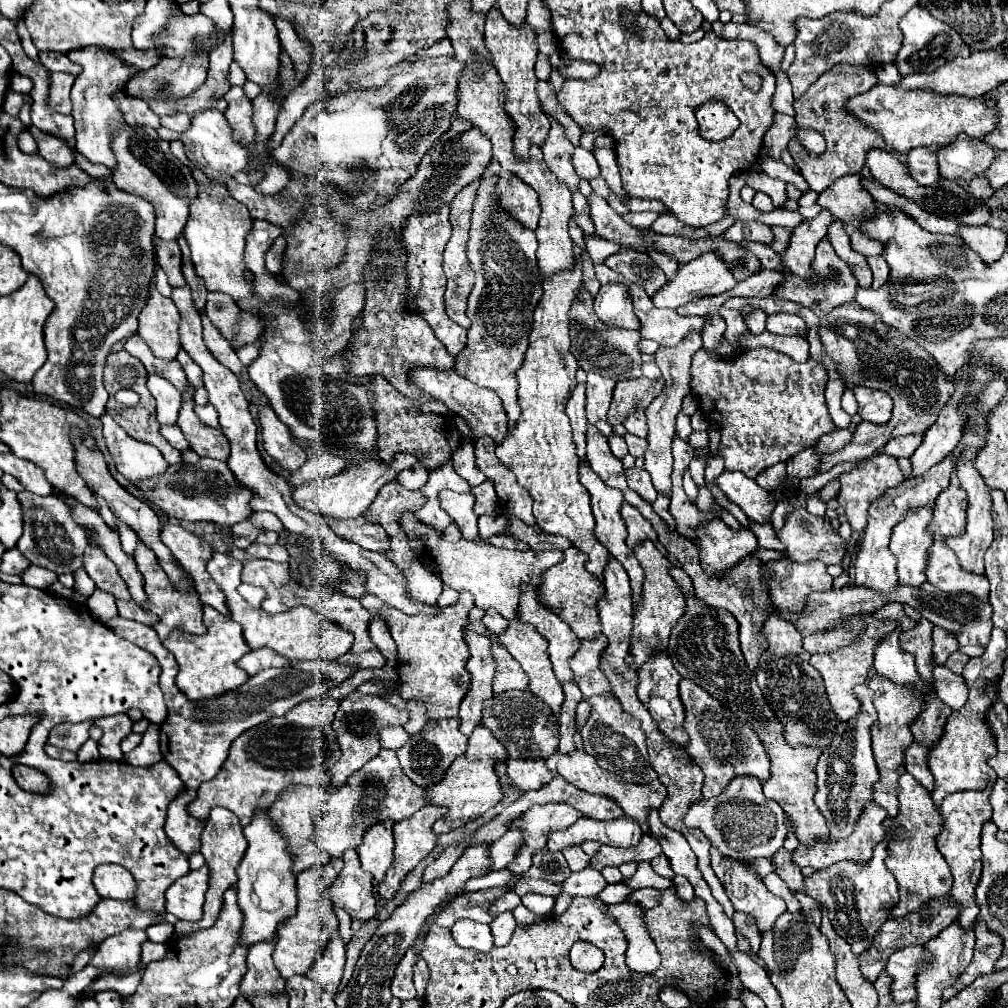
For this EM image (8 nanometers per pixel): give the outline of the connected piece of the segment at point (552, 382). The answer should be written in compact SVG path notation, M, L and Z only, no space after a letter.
M574 244L576 262L572 270L564 270L546 278L542 282L544 294L534 310L534 324L528 338L528 350L524 354L524 364L516 372L518 378L518 404L522 416L516 422L516 430L496 446L496 456L504 462L518 478L518 482L534 498L534 516L536 524L548 534L560 534L572 540L572 544L588 554L586 570L594 576L602 576L608 562L608 550L594 536L594 516L590 510L590 494L580 484L576 456L576 446L572 442L570 420L566 416L564 404L576 388L576 370L578 362L570 354L570 336L568 336L568 310L576 298L578 288L582 286L580 270L580 246Z

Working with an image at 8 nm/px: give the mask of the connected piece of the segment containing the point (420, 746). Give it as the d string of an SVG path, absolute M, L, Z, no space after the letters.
M450 718L450 720L438 720L438 722L428 722L418 734L410 736L408 742L396 752L398 760L404 768L404 774L418 786L428 788L436 782L440 782L450 768L450 764L458 758L464 756L464 750L468 746L468 738L458 730L460 720Z

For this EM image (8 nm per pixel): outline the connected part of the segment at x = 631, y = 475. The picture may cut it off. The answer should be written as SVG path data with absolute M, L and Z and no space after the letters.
M630 468L630 470L626 470L626 482L628 482L628 486L630 486L634 492L638 492L646 502L654 502L654 500L656 500L658 492L654 490L654 486L652 486L652 482L650 482L650 476L646 474L644 468Z

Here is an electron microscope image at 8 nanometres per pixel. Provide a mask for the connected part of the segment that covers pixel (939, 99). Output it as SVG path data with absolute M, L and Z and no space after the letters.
M876 84L872 90L848 100L848 108L870 128L878 130L886 144L896 152L908 152L918 146L946 146L960 134L970 138L984 138L998 124L996 100L964 98L958 94L942 96L932 90L900 90L896 86Z

